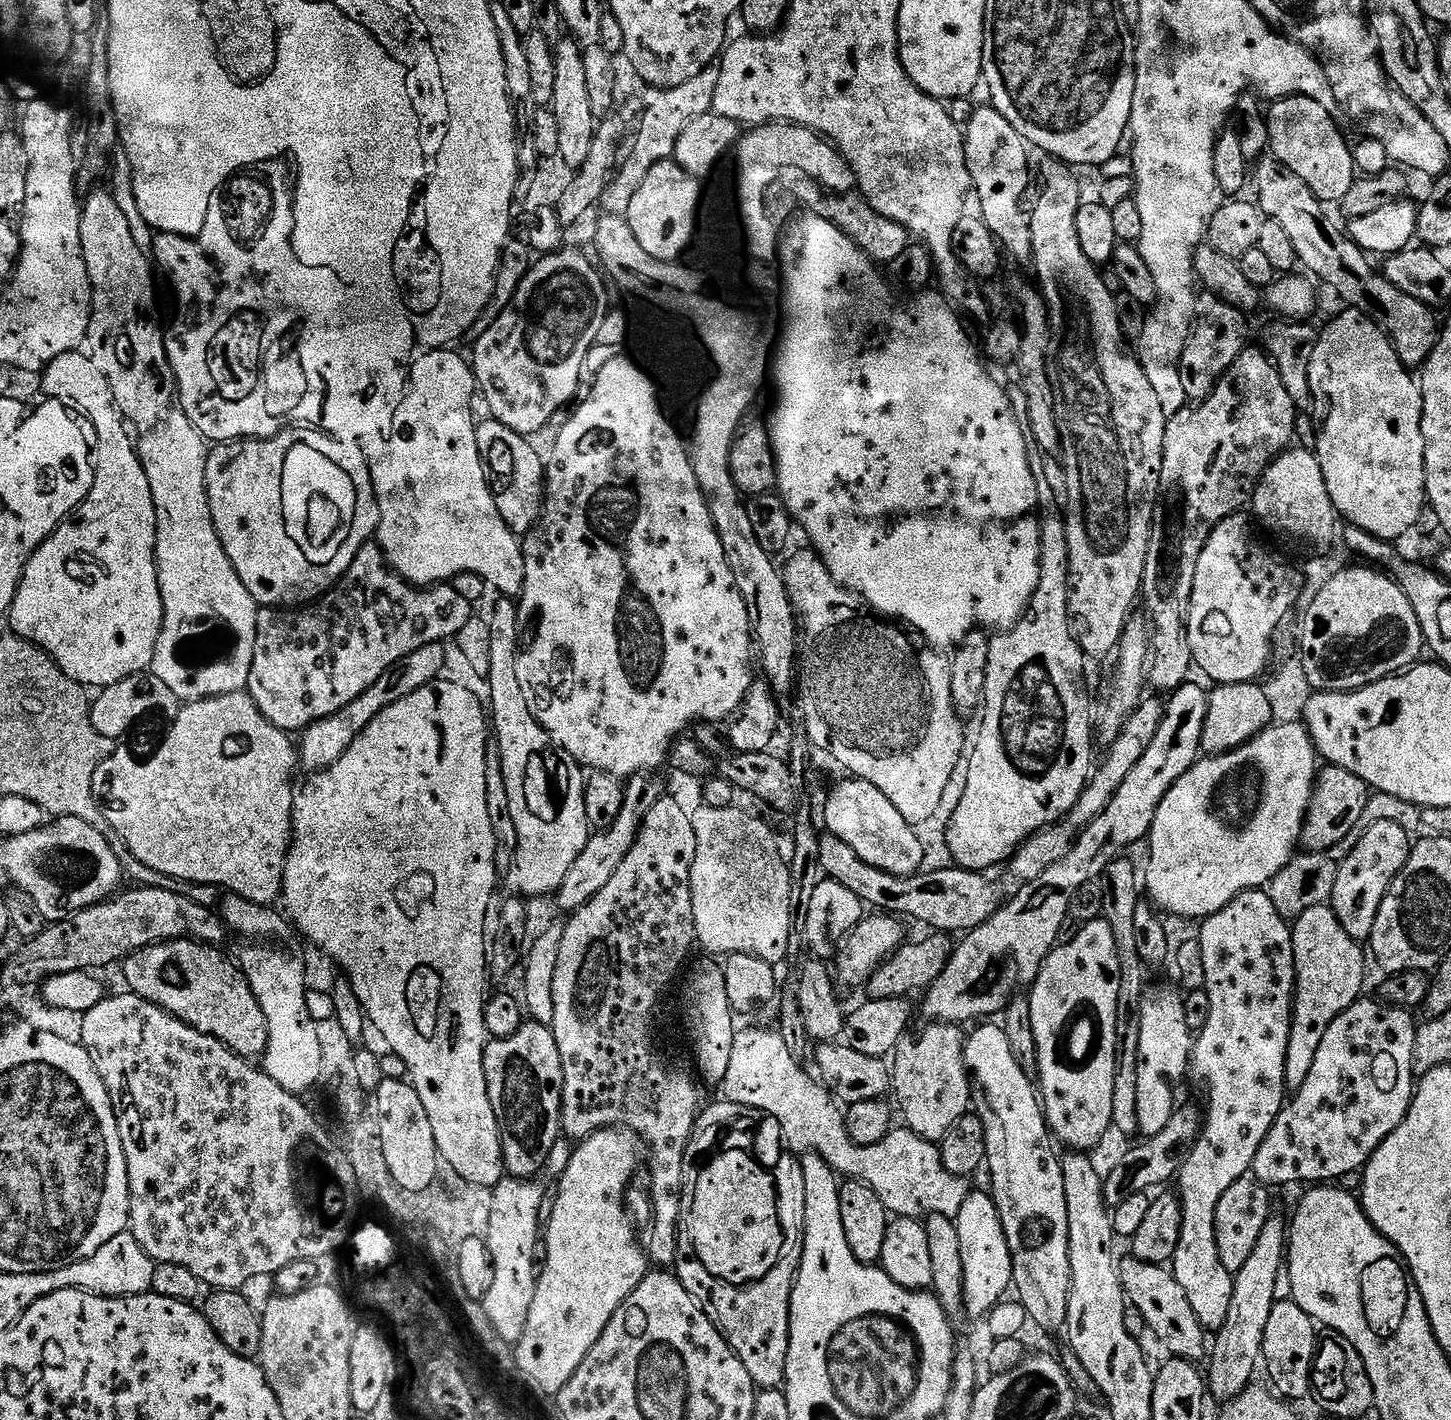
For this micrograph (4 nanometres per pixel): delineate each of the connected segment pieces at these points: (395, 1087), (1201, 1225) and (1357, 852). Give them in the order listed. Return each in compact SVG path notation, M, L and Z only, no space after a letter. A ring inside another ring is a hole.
M386 1080L381 1082L374 1093L376 1112L380 1116L380 1141L386 1165L394 1179L403 1189L422 1191L437 1183L436 1176L442 1169L440 1151L434 1142L434 1130L430 1127L430 1117L426 1115L426 1106L422 1106L422 1098L418 1098L418 1090L412 1088L408 1080Z
M1253 890L1238 894L1222 910L1207 917L1198 932L1205 966L1203 991L1208 992L1208 1017L1192 1045L1191 1079L1208 1084L1208 1108L1204 1129L1200 1131L1192 1153L1184 1160L1178 1173L1178 1195L1182 1206L1182 1234L1178 1250L1170 1261L1170 1271L1182 1286L1198 1322L1206 1330L1218 1330L1230 1314L1233 1273L1222 1266L1218 1242L1214 1234L1214 1214L1218 1202L1238 1178L1252 1171L1254 1154L1270 1134L1270 1126L1286 1103L1286 1046L1290 1042L1292 998L1296 990L1294 942L1289 921L1275 909L1267 891Z
M1376 820L1366 828L1359 833L1358 844L1341 862L1330 899L1338 922L1342 922L1345 930L1361 942L1371 941L1374 918L1378 918L1378 906L1382 906L1382 898L1386 898L1389 886L1402 866L1406 866L1414 843L1413 837L1408 837L1407 830L1396 820Z

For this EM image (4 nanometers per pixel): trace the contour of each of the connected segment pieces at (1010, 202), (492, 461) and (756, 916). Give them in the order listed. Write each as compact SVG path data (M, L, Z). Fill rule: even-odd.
M985 106L972 116L964 132L964 149L968 159L968 169L974 189L974 200L980 203L979 215L983 216L986 226L994 233L997 241L1005 249L1012 251L1016 260L1031 261L1032 258L1032 222L1026 208L1020 205L1020 199L1028 188L1028 152L1029 145L1006 122L1006 118L997 108Z
M491 418L482 419L476 426L478 454L482 458L488 473L488 485L492 488L492 497L498 506L498 514L510 526L510 530L523 538L540 521L540 511L544 509L544 482L546 464L532 449L531 439L518 435L510 426Z
M701 803L698 807L699 809L695 809L692 812L692 821L694 822L694 834L696 835L696 853L694 854L694 866L690 870L690 886L692 887L692 901L694 902L694 926L696 927L696 943L702 949L705 948L705 953L711 954L716 958L727 958L733 956L734 954L750 954L751 956L757 956L758 958L762 958L766 961L767 964L776 966L781 963L784 959L784 955L787 952L787 946L789 945L789 935L790 935L790 884L791 884L791 870L789 868L789 861L786 859L785 853L784 856L780 853L780 844L776 841L776 832L771 828L770 825L767 824L766 821L763 820L760 816L751 816L748 812L743 812L740 809L740 806L733 806L731 808L719 808L708 806L704 803Z

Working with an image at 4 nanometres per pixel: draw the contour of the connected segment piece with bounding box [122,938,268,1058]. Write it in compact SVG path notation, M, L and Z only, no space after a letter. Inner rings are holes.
M187 938L173 940L167 946L144 948L123 961L124 980L132 987L129 989L135 995L141 996L143 1000L149 1000L152 1004L157 1004L159 1008L165 1008L171 1016L176 1016L182 1022L194 1026L202 1034L210 1034L218 1038L218 1042L222 1042L230 1050L237 1052L239 1056L263 1057L265 1050L268 1049L266 1014L262 1014L258 998L250 982L240 971L239 963L233 957L231 960L226 953L220 951L224 950Z

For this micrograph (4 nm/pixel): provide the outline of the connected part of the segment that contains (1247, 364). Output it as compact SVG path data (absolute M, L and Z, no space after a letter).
M1245 347L1236 355L1236 360L1224 372L1223 378L1216 383L1216 389L1199 401L1195 406L1185 406L1178 414L1167 417L1164 425L1164 453L1162 454L1162 474L1160 475L1160 494L1156 501L1156 510L1152 513L1152 533L1146 550L1146 566L1144 567L1144 583L1142 585L1142 608L1148 611L1147 619L1150 621L1150 663L1146 668L1146 680L1152 684L1160 694L1171 694L1189 679L1188 671L1193 671L1194 661L1190 642L1188 641L1188 611L1190 610L1190 594L1194 590L1194 570L1198 570L1198 557L1202 554L1202 546L1210 538L1210 534L1218 527L1227 516L1233 516L1241 511L1251 501L1256 484L1262 478L1262 474L1271 466L1272 461L1285 451L1293 443L1295 434L1295 420L1298 411L1282 382L1282 374L1273 363L1273 359L1263 347Z

